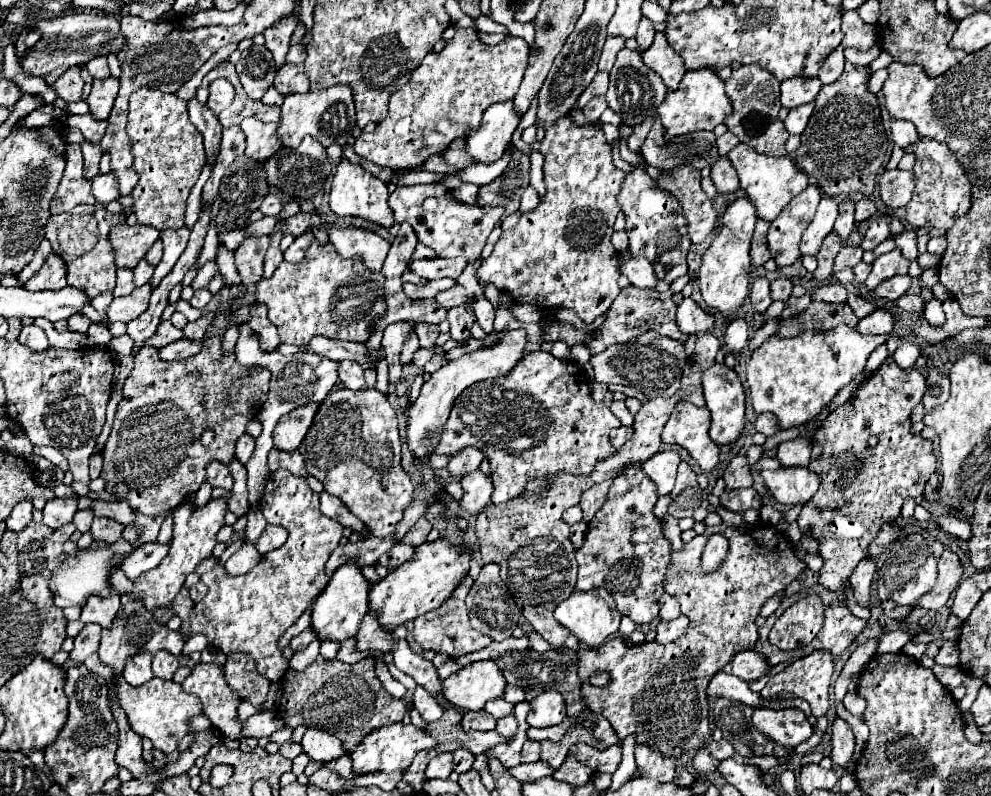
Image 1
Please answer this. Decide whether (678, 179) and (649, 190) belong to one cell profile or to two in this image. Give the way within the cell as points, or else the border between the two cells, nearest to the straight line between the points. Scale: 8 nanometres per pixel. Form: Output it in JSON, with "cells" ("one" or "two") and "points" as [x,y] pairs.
{"cells":"two","points":[[657,180],[661,189],[671,192],[672,196],[677,197],[679,200],[687,220],[689,239],[692,241],[692,244]]}

